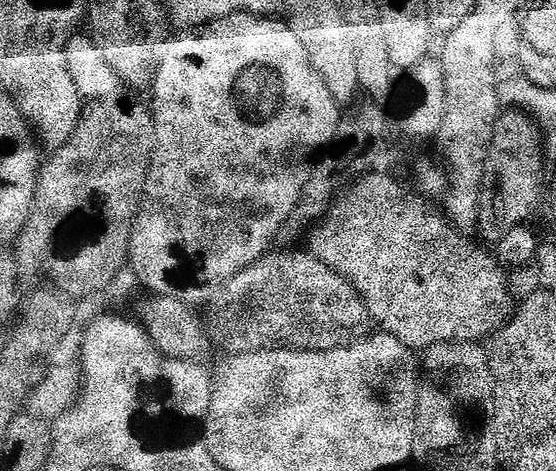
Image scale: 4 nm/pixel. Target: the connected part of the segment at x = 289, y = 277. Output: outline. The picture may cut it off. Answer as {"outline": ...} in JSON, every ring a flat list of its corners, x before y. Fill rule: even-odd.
{"outline":[[287,248,279,252,283,254,275,254,276,252,264,254,261,260,249,264,249,268,245,268,245,272,237,272,237,276,233,276,233,280,225,280,225,284,221,284,221,288,217,288,214,296,207,301,205,304,207,315,204,313,201,318,205,338,210,345,212,342,223,353,223,356,252,354,262,350,332,350,333,348,347,346,350,342,360,342,362,338,366,338,372,333,371,317,361,300,361,296,353,288,353,284,349,284,344,278,337,276,337,272,333,272,333,268,325,268,325,264,321,264,321,260,317,260,311,253,304,252,302,249,300,249,301,251,295,249,297,248]]}

